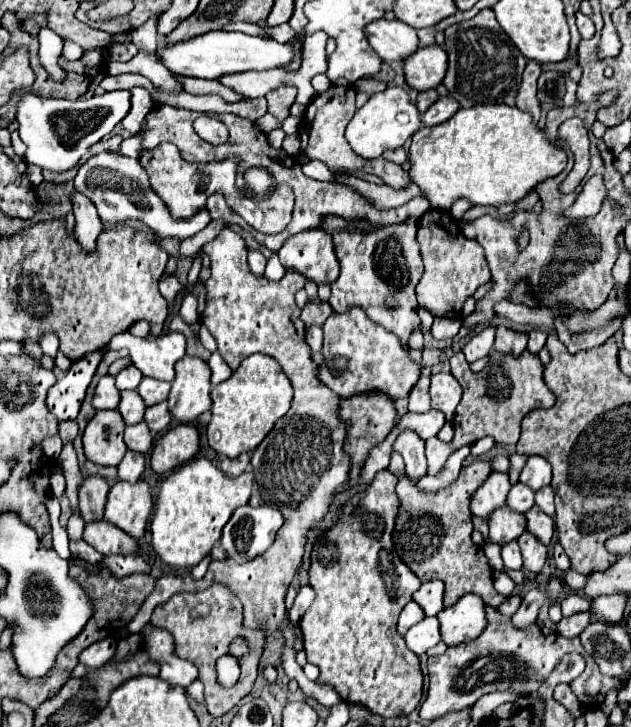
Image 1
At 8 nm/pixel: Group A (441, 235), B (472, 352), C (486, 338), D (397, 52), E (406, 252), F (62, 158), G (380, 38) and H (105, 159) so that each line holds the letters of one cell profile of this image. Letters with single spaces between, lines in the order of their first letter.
A
B C
D G
E
F
H

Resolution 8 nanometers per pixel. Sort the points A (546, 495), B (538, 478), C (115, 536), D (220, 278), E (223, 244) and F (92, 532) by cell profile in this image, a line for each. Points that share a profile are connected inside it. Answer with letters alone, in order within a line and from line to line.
A
B
C F
D E

